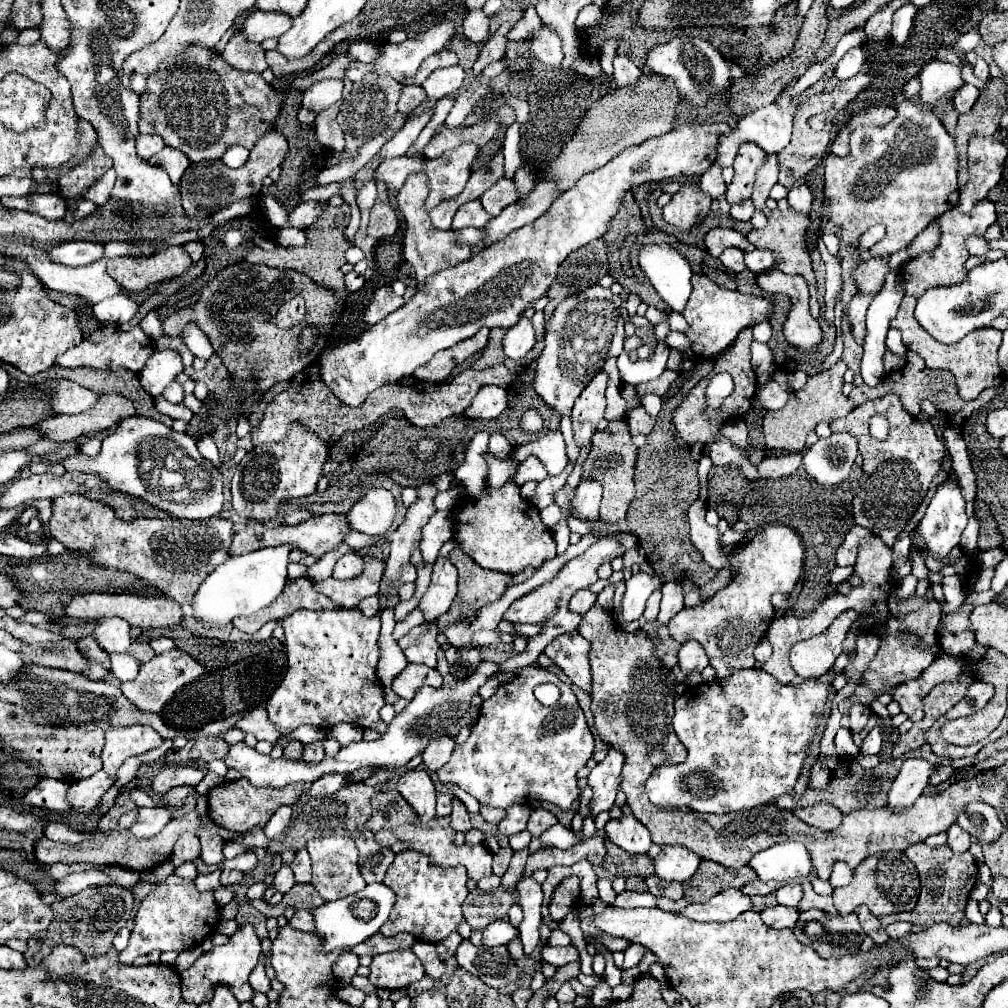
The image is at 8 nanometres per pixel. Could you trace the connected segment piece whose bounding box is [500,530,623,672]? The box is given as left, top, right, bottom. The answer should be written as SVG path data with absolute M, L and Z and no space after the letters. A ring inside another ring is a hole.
M617 530L617 532L611 532L603 538L599 538L587 552L583 552L581 556L569 560L561 570L559 574L555 576L553 582L547 582L543 586L539 586L537 590L525 594L523 598L515 600L509 610L503 614L505 620L513 622L513 624L545 624L543 626L543 632L539 636L529 638L527 641L527 647L525 651L520 655L510 658L500 666L500 672L509 672L514 669L524 668L525 666L533 665L537 662L537 659L541 653L544 652L545 646L549 642L553 642L557 636L561 634L569 634L573 630L577 630L579 622L581 622L581 616L579 614L573 614L567 610L567 602L569 598L577 592L577 590L583 590L583 588L589 588L591 584L597 582L597 568L603 564L603 562L611 562L613 558L621 556L621 548L619 548L619 540L621 540L621 534L623 530Z

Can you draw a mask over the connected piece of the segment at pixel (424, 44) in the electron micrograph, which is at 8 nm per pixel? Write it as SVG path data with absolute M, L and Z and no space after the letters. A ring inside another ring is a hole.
M441 22L429 28L425 34L419 34L415 40L405 40L399 44L383 44L379 48L379 56L371 64L351 62L349 66L359 64L363 76L369 72L377 72L379 76L391 76L397 82L405 82L415 76L419 64L429 54L445 48L447 40L451 40L453 34L455 34L453 24Z

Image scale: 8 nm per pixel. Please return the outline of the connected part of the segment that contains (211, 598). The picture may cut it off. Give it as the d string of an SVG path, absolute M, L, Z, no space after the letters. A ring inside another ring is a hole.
M283 544L275 548L261 548L243 556L229 556L229 560L217 566L199 586L193 602L197 622L209 628L227 628L235 616L249 616L269 606L287 582L287 564L293 550L295 548L291 544Z

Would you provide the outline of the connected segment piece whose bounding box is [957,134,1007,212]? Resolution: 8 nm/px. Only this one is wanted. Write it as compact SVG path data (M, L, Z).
M973 134L969 138L969 182L961 190L957 208L961 212L971 212L971 208L987 196L987 192L1001 180L1003 162L1007 158L1007 148L993 138Z

